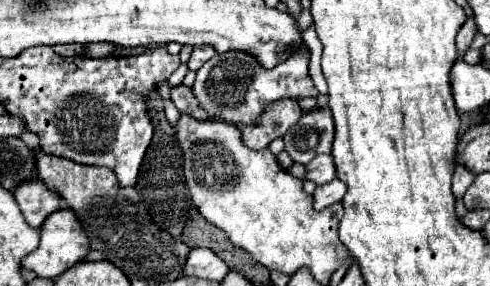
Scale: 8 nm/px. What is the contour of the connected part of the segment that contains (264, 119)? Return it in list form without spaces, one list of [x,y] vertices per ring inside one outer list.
[[[282,98],[278,102],[268,104],[262,114],[258,116],[258,124],[236,124],[238,130],[242,132],[242,142],[252,148],[252,150],[262,150],[266,148],[274,138],[282,138],[294,122],[302,116],[302,110],[296,100]]]

